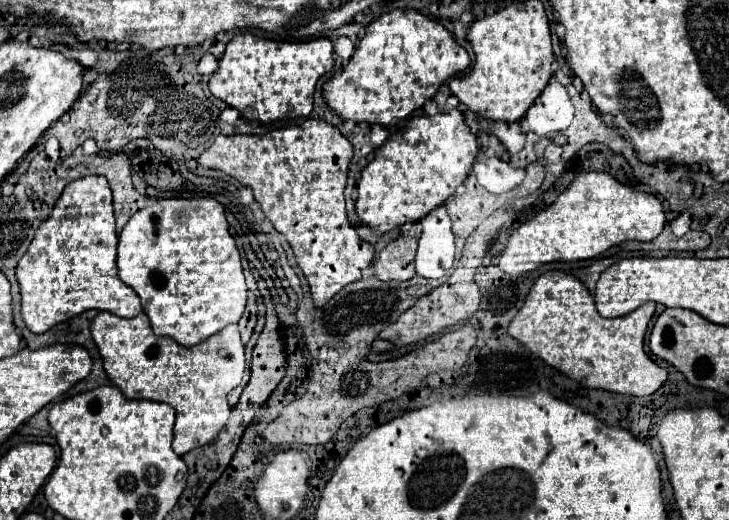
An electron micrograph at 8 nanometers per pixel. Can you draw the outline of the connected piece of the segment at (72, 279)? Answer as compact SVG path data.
M89 175L71 181L49 219L45 219L27 249L27 253L19 259L17 265L17 281L21 287L21 313L25 325L33 333L45 333L53 325L67 321L87 309L111 311L119 317L135 317L143 311L139 295L119 279L115 267L115 249L117 249L117 231L115 231L115 217L113 217L113 203L111 203L111 189L109 181L101 175Z

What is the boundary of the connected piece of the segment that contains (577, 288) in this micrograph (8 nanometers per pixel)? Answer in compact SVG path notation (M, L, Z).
M547 271L531 287L523 307L509 325L509 335L547 365L585 387L623 395L651 395L667 379L667 369L659 367L643 349L653 311L655 303L649 301L625 317L605 319L597 313L593 295L577 277L563 271Z

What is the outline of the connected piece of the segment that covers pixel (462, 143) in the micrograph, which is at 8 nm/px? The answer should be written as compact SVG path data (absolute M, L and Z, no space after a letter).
M451 109L449 113L441 111L435 117L429 115L417 117L417 121L395 131L375 151L375 157L363 169L361 179L357 181L357 199L355 199L355 211L359 219L371 229L381 233L403 227L407 221L419 221L437 205L443 205L455 193L455 189L467 179L467 175L471 173L471 165L477 157L477 151L479 151L477 137L465 125L463 113L459 109Z

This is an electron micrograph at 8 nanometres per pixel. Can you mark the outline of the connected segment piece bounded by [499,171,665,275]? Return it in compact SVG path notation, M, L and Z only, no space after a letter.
M605 171L581 173L553 205L515 229L499 259L499 267L509 275L523 275L551 261L593 259L623 241L651 241L661 233L663 225L663 205L655 195L623 185Z

